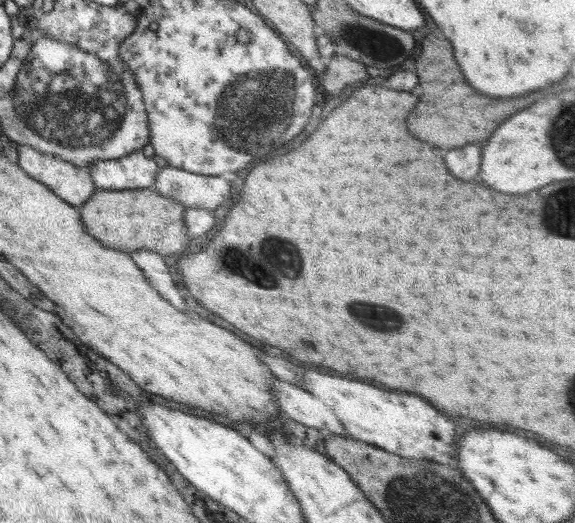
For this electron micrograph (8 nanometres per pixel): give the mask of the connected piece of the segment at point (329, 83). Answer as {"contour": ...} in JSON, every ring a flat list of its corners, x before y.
{"contour":[[335,54,330,59,329,65,317,80,320,90,331,92,331,96,339,94,349,84,370,78,366,67,348,56]]}

